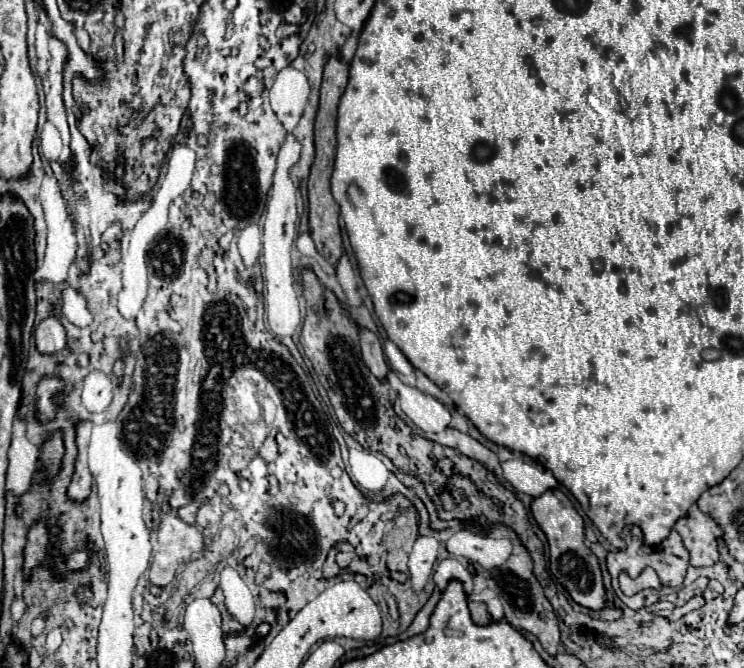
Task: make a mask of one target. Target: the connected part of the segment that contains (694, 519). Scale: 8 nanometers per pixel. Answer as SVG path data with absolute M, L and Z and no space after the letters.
M696 504L688 510L684 518L680 518L674 526L674 530L682 536L684 546L690 552L690 566L711 566L719 560L718 540L724 536L724 530L716 520L712 520L708 514L704 514Z

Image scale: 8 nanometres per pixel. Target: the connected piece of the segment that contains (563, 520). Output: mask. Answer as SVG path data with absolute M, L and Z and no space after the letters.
M552 488L552 490L546 490L542 496L534 498L530 510L532 510L532 516L536 518L536 522L540 524L540 528L544 530L548 544L550 544L550 572L560 580L560 584L570 592L570 596L578 604L582 604L590 610L604 608L606 606L604 584L602 584L602 572L598 566L598 558L584 544L586 542L584 520L576 512L570 498L560 488Z

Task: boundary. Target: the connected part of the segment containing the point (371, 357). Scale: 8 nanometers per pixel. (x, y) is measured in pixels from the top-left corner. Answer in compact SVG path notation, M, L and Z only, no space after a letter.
M360 328L360 348L362 348L362 358L366 362L366 366L370 368L370 372L376 376L376 378L384 378L386 372L388 372L388 364L386 364L386 358L384 358L384 352L382 352L382 346L378 342L378 336L368 330L368 328Z

